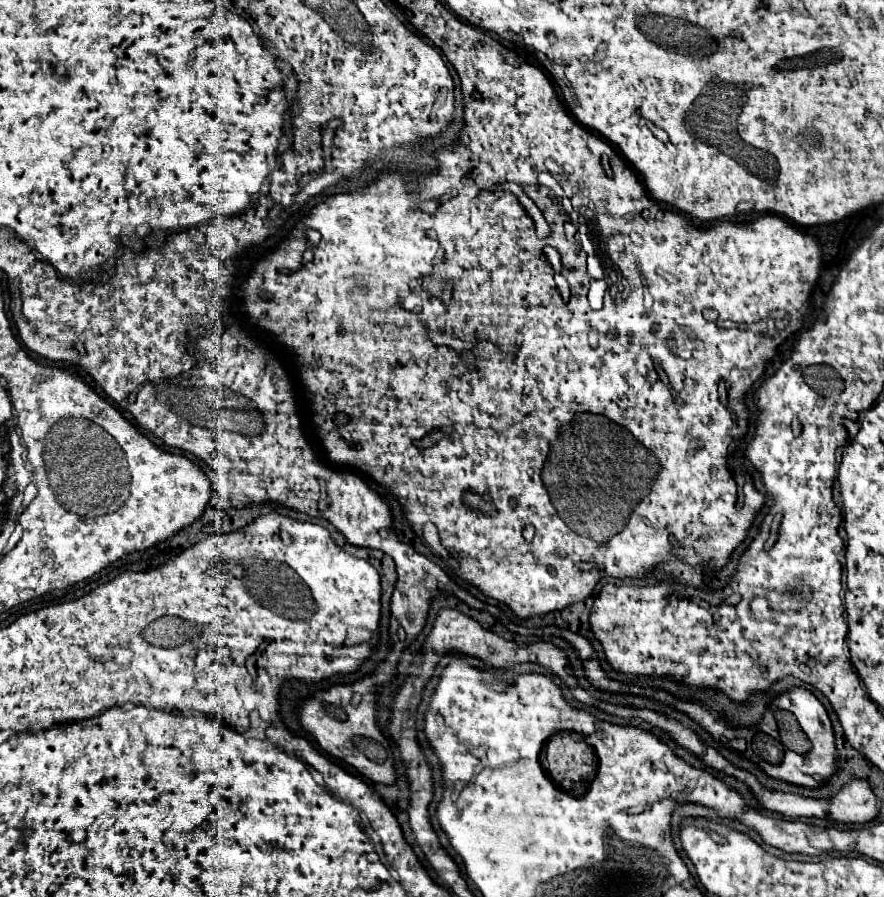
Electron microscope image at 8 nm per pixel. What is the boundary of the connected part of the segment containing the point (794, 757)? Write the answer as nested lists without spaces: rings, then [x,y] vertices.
[[[793,686],[787,692],[775,697],[774,700],[772,701],[772,708],[785,709],[796,716],[798,724],[802,726],[808,740],[812,742],[812,750],[808,754],[804,754],[804,756],[786,750],[784,762],[780,766],[768,766],[768,762],[764,762],[764,760],[756,760],[756,764],[760,766],[760,770],[764,770],[774,780],[790,782],[794,786],[802,786],[802,788],[810,788],[810,790],[822,788],[822,784],[828,782],[838,770],[836,768],[838,750],[836,750],[836,744],[834,744],[834,732],[832,732],[832,724],[830,724],[830,718],[826,714],[826,708],[820,704],[820,700],[812,692],[808,692],[803,687]]]

